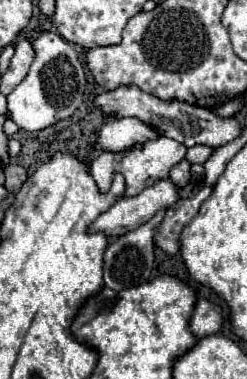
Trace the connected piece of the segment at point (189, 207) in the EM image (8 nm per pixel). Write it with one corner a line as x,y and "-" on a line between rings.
202,187
194,197
178,201
176,209
166,211
166,215
164,215
164,219
158,225
156,235
154,235
156,245
164,253
174,255
180,249
180,233
182,233
182,229
196,217
200,205
210,197
210,193
212,193
212,187

